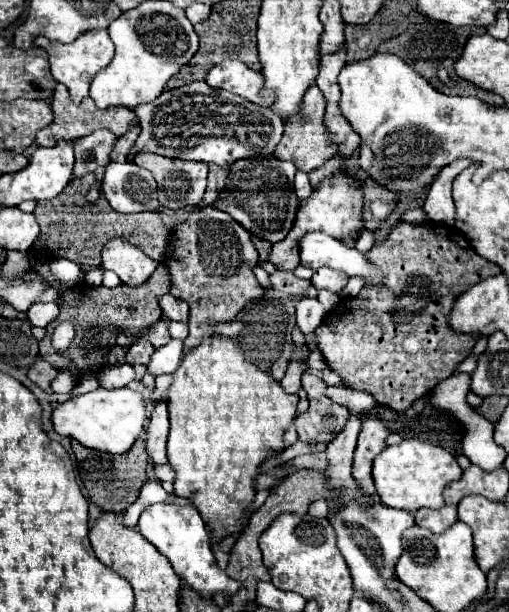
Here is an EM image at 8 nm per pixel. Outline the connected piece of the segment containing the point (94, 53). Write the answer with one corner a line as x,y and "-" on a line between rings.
99,29
99,31
93,31
93,33
83,33
77,41
73,41
69,45
61,45
57,41
51,41
49,47
47,47
47,53
49,53
49,63
51,63
51,75
59,83
67,85
75,105
79,105
81,99
89,95
89,85
91,85
93,77
101,69
105,69
115,55
113,43
111,43
109,33
105,29

